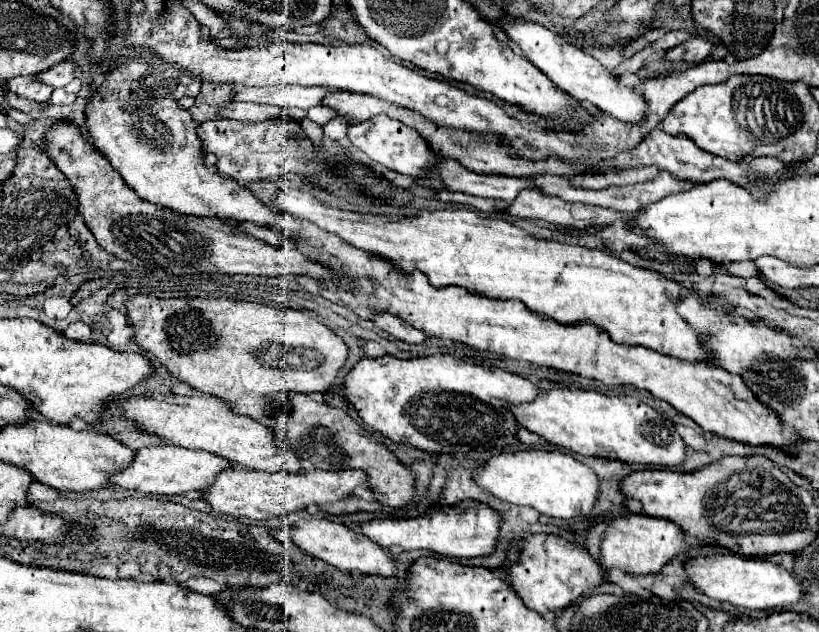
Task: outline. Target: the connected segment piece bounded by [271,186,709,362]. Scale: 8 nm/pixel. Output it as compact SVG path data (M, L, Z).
M281 188L277 198L275 198L275 204L271 204L271 208L279 210L279 212L289 212L293 216L299 216L299 218L305 218L305 220L311 220L315 222L319 228L327 230L327 232L333 232L337 234L339 238L343 238L345 242L353 244L355 248L361 248L365 252L371 252L371 254L379 254L383 256L385 260L389 260L391 264L395 264L395 268L399 268L401 272L413 272L413 270L421 270L429 282L435 286L435 288L443 288L443 286L461 286L461 288L467 288L469 292L477 292L477 294L483 294L487 298L499 298L499 300L507 300L507 298L517 298L521 300L527 308L531 308L531 312L539 312L543 316L551 316L553 320L559 320L561 324L575 324L575 322L593 322L595 326L603 328L613 342L617 344L625 344L625 346L645 346L649 350L655 350L659 354L665 354L665 356L673 356L673 358L679 358L679 360L687 360L687 362L707 362L709 356L707 356L707 350L699 344L699 338L695 336L695 332L691 332L691 328L687 328L687 322L683 322L683 318L675 312L675 302L679 300L679 296L687 296L687 288L683 288L681 284L673 282L673 280L667 280L663 274L655 272L655 270L645 270L645 268L635 268L627 262L623 262L621 258L615 258L611 254L605 254L601 250L589 250L589 248L583 248L583 246L569 246L569 244L559 244L559 242L551 242L551 240L541 240L541 238L535 238L531 234L527 234L525 230L509 224L507 220L503 218L481 218L477 216L473 210L437 210L437 212L421 212L421 216L417 218L405 218L401 222L393 222L391 218L387 216L377 216L377 214L359 214L359 212L343 212L343 210L335 210L335 208L329 208L329 206L323 206L319 204L311 194L309 190L295 190L295 188Z

